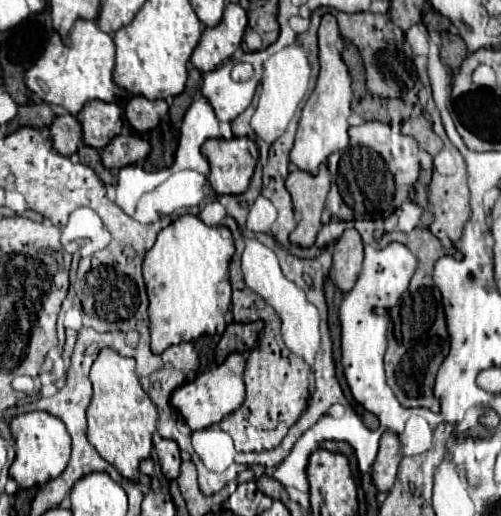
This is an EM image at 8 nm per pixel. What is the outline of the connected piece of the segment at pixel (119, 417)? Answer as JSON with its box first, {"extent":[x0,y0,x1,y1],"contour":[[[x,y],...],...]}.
{"extent":[87,348,157,482],"contour":[[[103,348],[91,366],[93,400],[87,408],[89,442],[97,448],[103,460],[117,468],[117,472],[133,482],[139,482],[139,462],[149,458],[153,448],[153,432],[157,424],[157,408],[145,394],[135,374],[135,360]]]}

